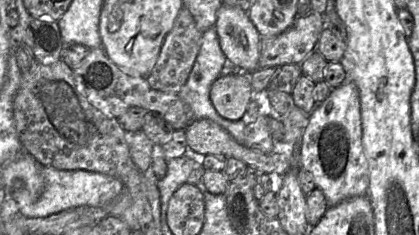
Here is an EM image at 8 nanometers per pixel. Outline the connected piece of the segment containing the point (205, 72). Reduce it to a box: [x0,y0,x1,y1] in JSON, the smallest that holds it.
[177,27,248,144]

